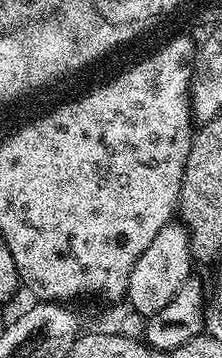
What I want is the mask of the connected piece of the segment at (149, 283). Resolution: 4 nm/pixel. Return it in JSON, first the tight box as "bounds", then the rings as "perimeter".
{"bounds":[125,221,194,316],"perimeter":[[[174,221],[159,229],[158,235],[143,249],[143,257],[135,261],[135,265],[129,274],[125,299],[132,310],[138,311],[143,316],[151,316],[159,313],[175,293],[179,293],[179,285],[183,285],[191,277],[191,269],[194,270],[193,254],[189,248],[189,231],[185,224]]]}

